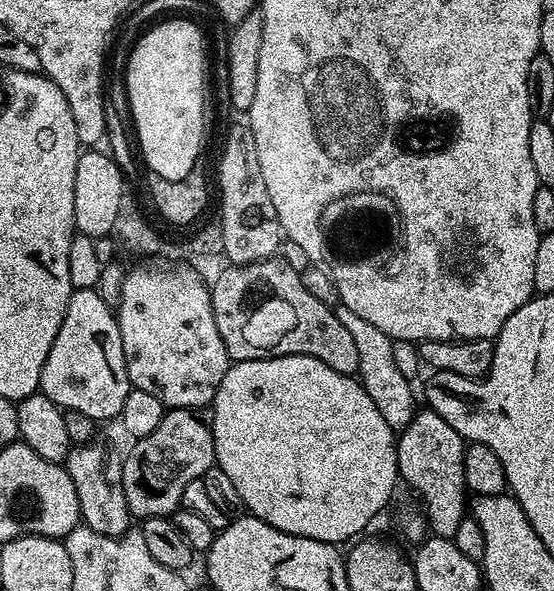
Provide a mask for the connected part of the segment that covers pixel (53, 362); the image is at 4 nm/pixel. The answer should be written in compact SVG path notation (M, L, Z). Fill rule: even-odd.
M75 288L69 296L61 328L49 356L41 368L39 390L64 412L72 410L95 422L118 419L121 404L129 396L132 384L127 375L125 352L121 348L121 332L116 311L95 288Z

